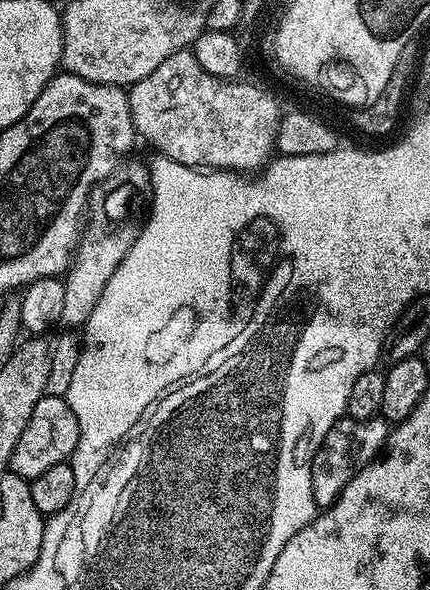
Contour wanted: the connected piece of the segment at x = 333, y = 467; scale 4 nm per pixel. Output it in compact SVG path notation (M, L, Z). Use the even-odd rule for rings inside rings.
M347 416L337 419L324 437L320 450L312 461L312 487L314 488L314 504L317 508L332 506L334 500L354 480L356 473L384 449L384 441L388 439L390 423L387 418L377 416L366 420L354 420Z

